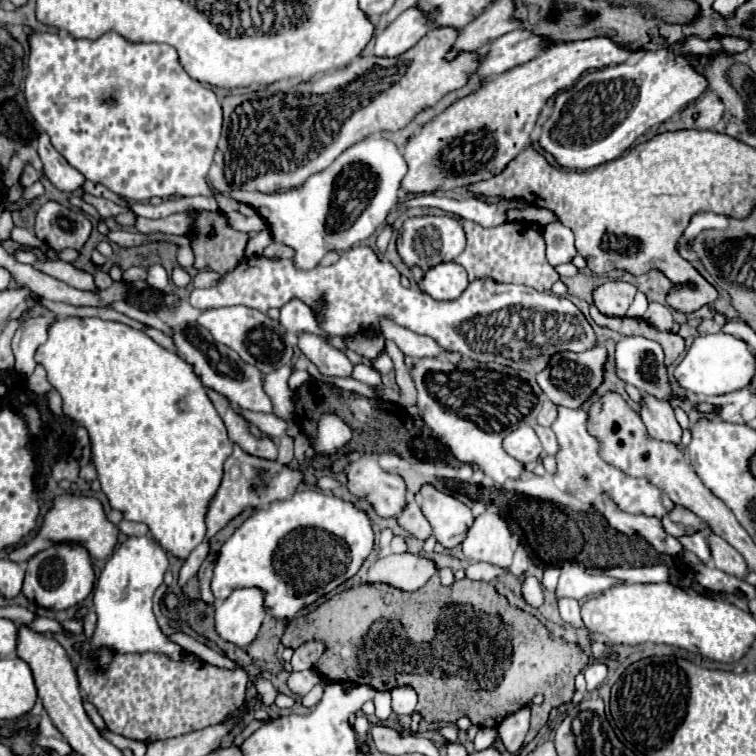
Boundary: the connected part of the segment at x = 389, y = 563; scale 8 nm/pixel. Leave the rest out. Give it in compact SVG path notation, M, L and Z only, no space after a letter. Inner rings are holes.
M404 552L378 558L369 570L366 582L382 582L398 590L414 592L420 590L432 574L436 574L436 566L432 560Z

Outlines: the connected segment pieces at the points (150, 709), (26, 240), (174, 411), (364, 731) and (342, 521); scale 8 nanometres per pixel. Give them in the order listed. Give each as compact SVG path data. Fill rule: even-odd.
M100 650L98 662L104 668L102 674L88 662L78 666L84 698L96 706L110 732L144 744L222 724L244 704L246 670L224 670L210 664L200 666L202 660L196 656L174 662L156 652L112 654L110 650Z
M14 228L14 230L12 230L12 240L14 240L16 244L20 244L20 246L36 246L36 248L40 248L40 250L46 250L46 248L48 248L44 242L40 242L38 238L34 238L32 232L28 232L28 230L24 230L24 228Z
M68 316L68 318L56 318L52 322L52 326L48 328L48 338L44 344L38 346L36 350L36 362L44 366L44 370L48 372L48 382L60 392L62 402L64 402L64 412L78 424L84 426L90 434L90 442L92 442L92 462L96 464L98 470L98 480L102 484L102 492L108 496L110 506L120 510L124 514L126 520L134 520L134 522L144 522L150 528L150 536L168 552L172 552L176 558L186 560L188 554L204 540L206 536L206 510L208 510L208 502L212 500L212 496L216 494L220 480L222 480L222 468L226 458L232 454L232 442L226 434L226 426L222 422L222 418L218 416L218 412L214 410L212 402L206 396L206 390L200 382L200 378L194 374L192 366L188 362L184 362L178 354L162 348L160 344L156 344L148 334L144 334L142 330L130 328L126 324L120 322L108 322L108 320L100 320L100 318L78 318L78 316Z
M358 712L356 714L356 724L354 724L354 730L356 730L356 734L358 734L358 740L362 742L362 750L368 754L370 752L370 748L368 748L368 744L366 744L366 736L368 736L368 720L366 720L366 716L362 714L362 712Z
M296 490L296 494L288 500L276 500L266 508L254 508L252 516L234 530L234 534L222 544L218 552L210 588L216 600L228 598L228 594L232 594L236 588L260 588L264 590L266 612L274 620L292 620L302 608L314 604L336 590L342 582L352 578L372 552L372 546L374 532L366 512L320 490Z

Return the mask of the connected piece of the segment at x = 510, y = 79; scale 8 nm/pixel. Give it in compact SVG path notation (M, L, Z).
M610 38L560 42L522 66L498 74L496 78L486 78L478 90L450 104L408 140L404 146L408 172L402 178L402 188L406 192L422 194L454 190L492 178L502 172L520 150L532 144L530 132L550 96L572 88L584 72L620 64L628 56L632 56L632 52L616 46Z

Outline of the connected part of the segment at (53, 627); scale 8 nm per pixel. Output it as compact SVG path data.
M36 616L36 618L28 624L28 628L30 628L32 632L36 632L36 634L54 634L54 632L62 632L62 630L60 630L60 624L58 624L56 620L44 618L44 616Z

